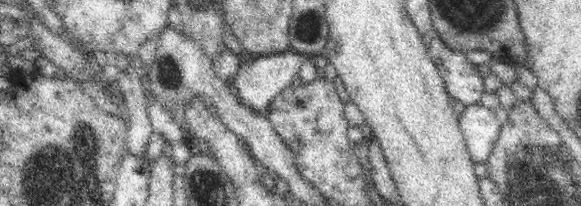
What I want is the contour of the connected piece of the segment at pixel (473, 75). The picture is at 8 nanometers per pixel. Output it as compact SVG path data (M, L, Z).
M438 36L428 46L429 57L439 70L449 99L463 106L480 104L484 93L484 78L471 55L451 50Z

